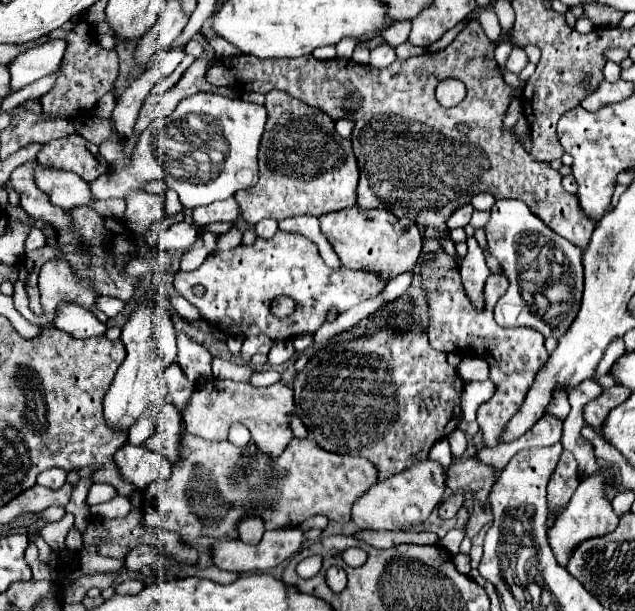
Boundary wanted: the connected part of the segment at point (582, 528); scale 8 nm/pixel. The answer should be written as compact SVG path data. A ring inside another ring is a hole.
M596 474L594 478L586 478L584 482L580 482L580 486L576 488L572 500L568 502L566 510L562 512L560 518L556 518L554 526L548 530L548 542L550 542L550 548L554 552L554 558L560 566L566 566L568 560L570 560L570 554L574 552L576 546L580 546L584 540L590 540L590 538L598 538L598 536L604 536L604 534L610 534L616 530L618 526L618 516L614 516L612 512L612 504L610 500L606 500L604 496L604 490L608 486L614 486L614 484L604 484L602 482L602 474Z

